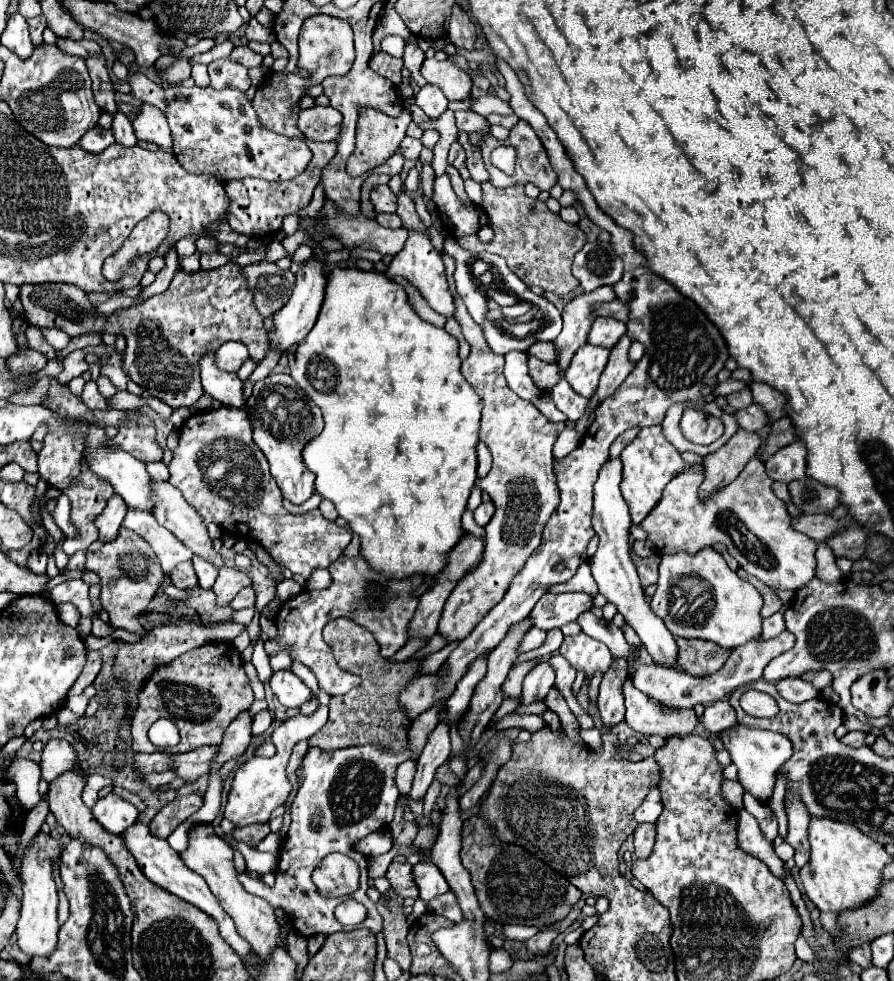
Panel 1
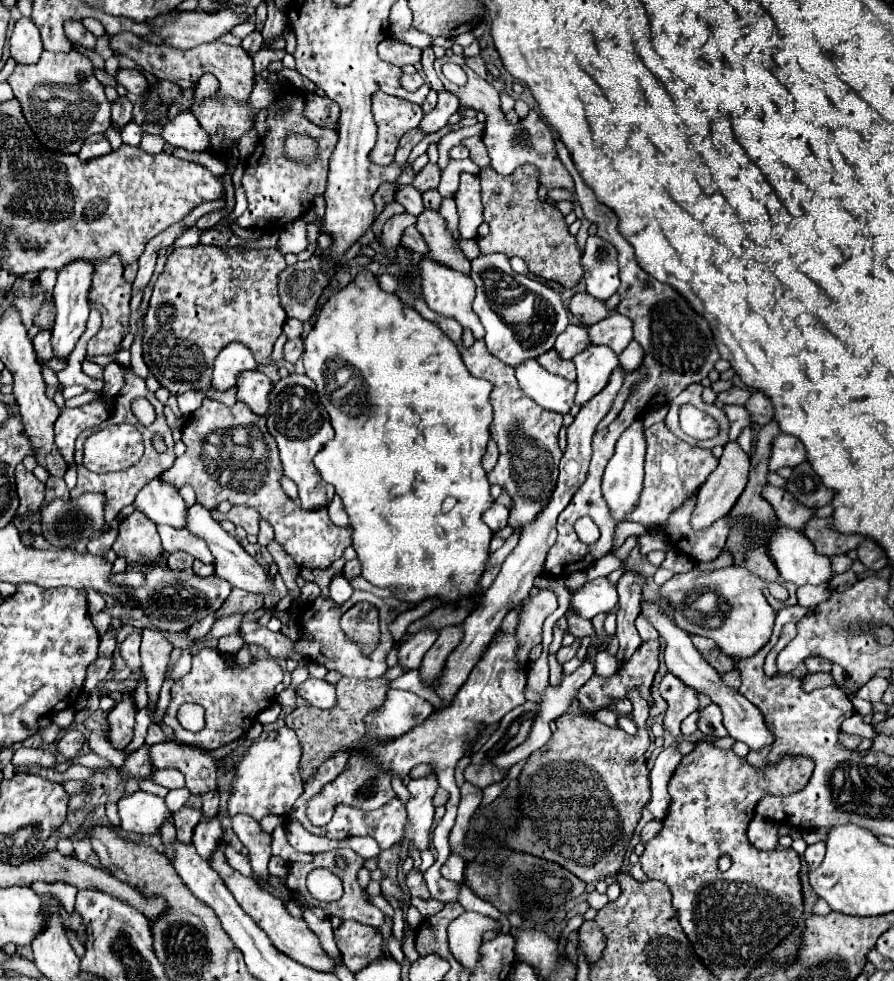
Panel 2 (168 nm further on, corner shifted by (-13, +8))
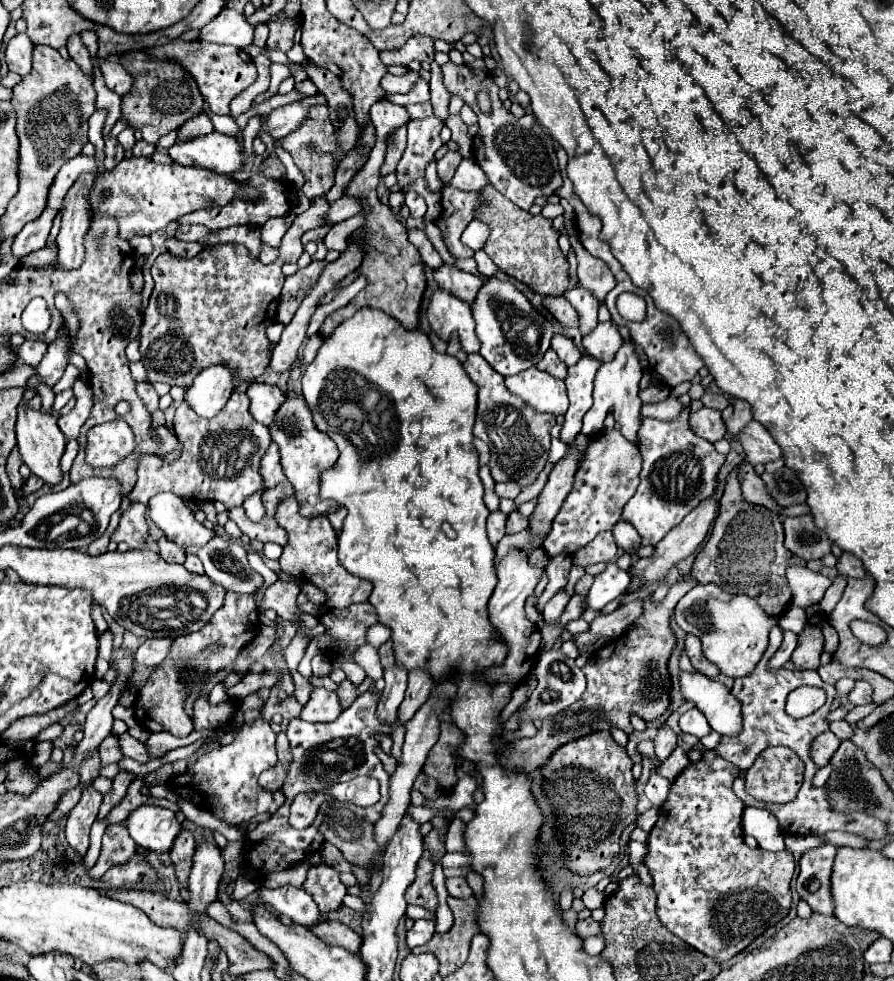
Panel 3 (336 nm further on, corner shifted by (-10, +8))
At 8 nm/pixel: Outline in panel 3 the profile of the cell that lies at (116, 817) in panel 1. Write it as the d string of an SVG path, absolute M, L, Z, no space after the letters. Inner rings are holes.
M141 804L127 816L125 824L131 838L139 846L157 852L169 852L173 840L181 830L181 824L177 822L173 810L153 804Z

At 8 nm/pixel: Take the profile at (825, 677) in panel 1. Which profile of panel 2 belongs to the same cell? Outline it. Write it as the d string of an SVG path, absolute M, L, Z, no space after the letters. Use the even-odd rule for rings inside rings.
M808 656L808 658L804 660L804 664L806 664L806 668L808 668L810 674L830 672L830 668L832 668L832 664L830 664L828 660L824 660L822 656Z

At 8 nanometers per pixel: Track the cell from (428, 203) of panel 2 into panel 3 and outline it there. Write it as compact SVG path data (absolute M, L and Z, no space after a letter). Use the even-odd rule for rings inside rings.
M424 221L425 223L425 230L427 237L435 247L435 249L440 254L441 258L446 264L454 265L454 260L451 257L450 253L448 252L443 239L440 230L436 226L435 223L432 223L431 221Z

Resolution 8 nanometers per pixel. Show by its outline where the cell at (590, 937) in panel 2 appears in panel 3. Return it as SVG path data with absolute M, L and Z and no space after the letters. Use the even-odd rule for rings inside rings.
M587 918L587 920L579 920L577 922L577 928L575 928L575 934L579 938L589 938L589 936L599 936L601 934L601 926L599 922L595 922L593 918Z

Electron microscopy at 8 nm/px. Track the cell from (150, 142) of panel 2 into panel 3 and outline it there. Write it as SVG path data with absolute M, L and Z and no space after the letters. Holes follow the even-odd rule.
M143 139L138 140L135 146L132 148L133 155L144 157L150 157L155 150L156 146L154 144L150 144Z

